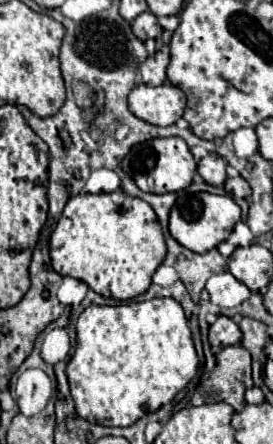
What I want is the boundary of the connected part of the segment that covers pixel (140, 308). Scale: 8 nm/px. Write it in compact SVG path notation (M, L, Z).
M156 297L150 301L130 302L116 307L90 305L78 317L76 333L76 357L68 361L66 377L76 413L90 423L130 427L144 415L170 403L198 372L199 358L190 337L188 321L176 299Z

